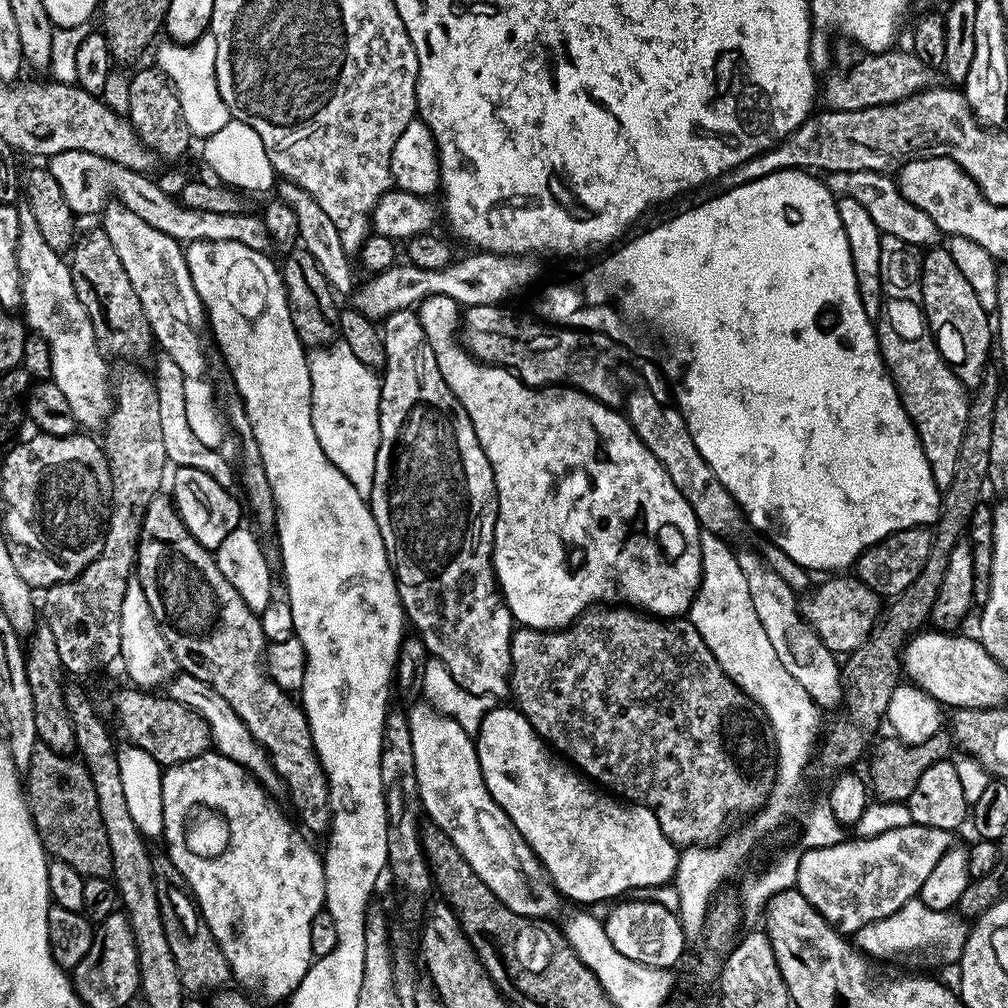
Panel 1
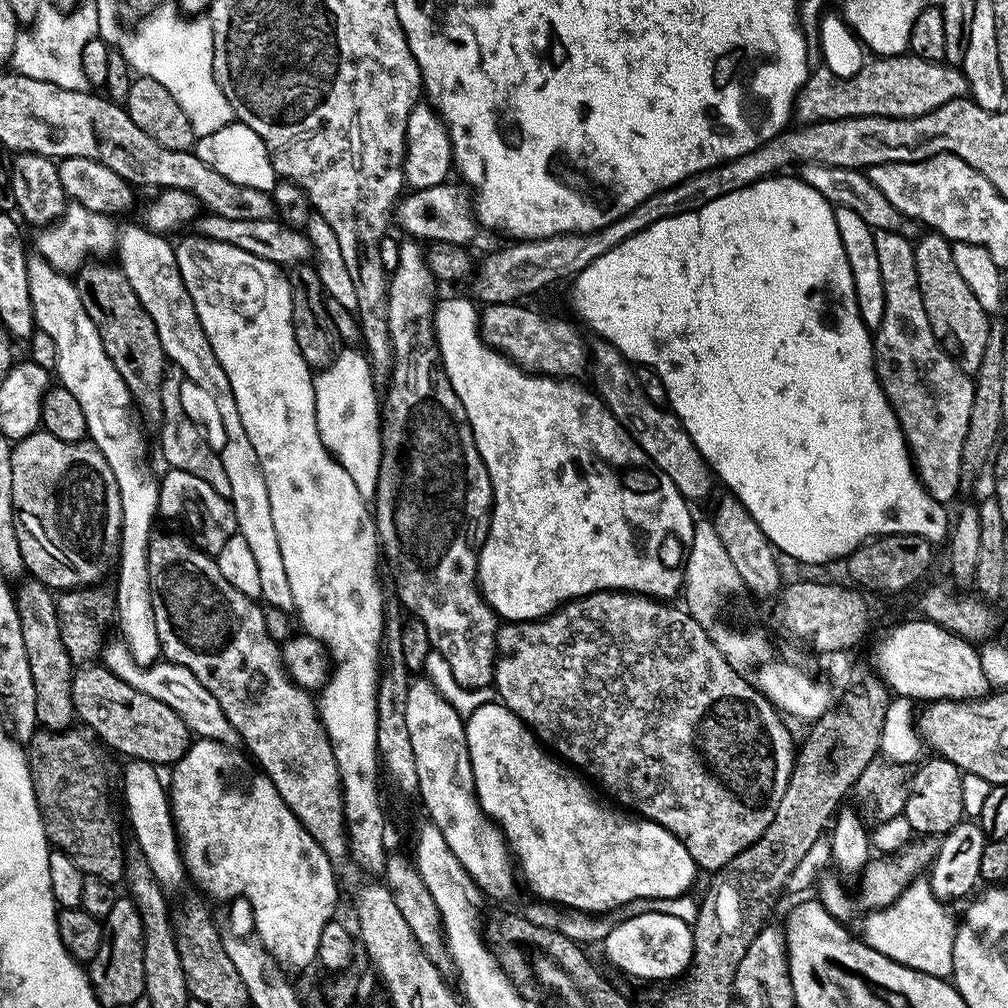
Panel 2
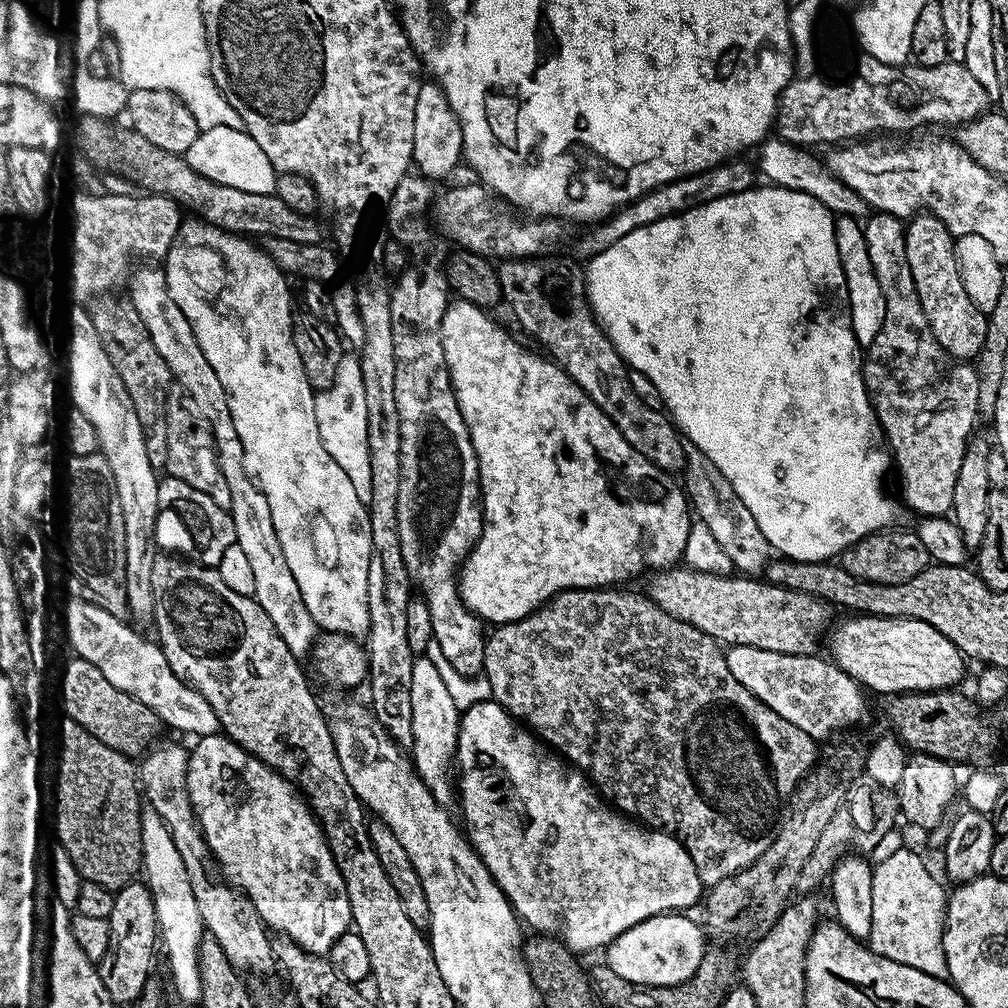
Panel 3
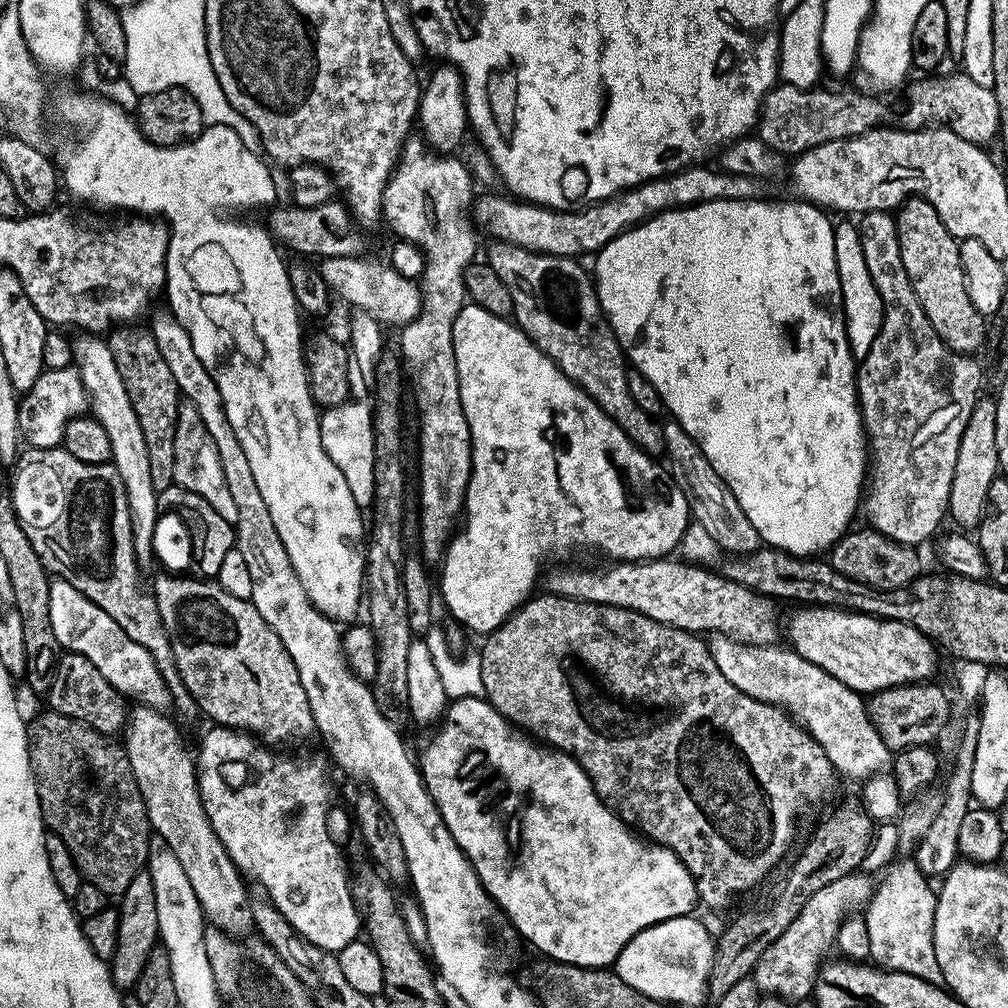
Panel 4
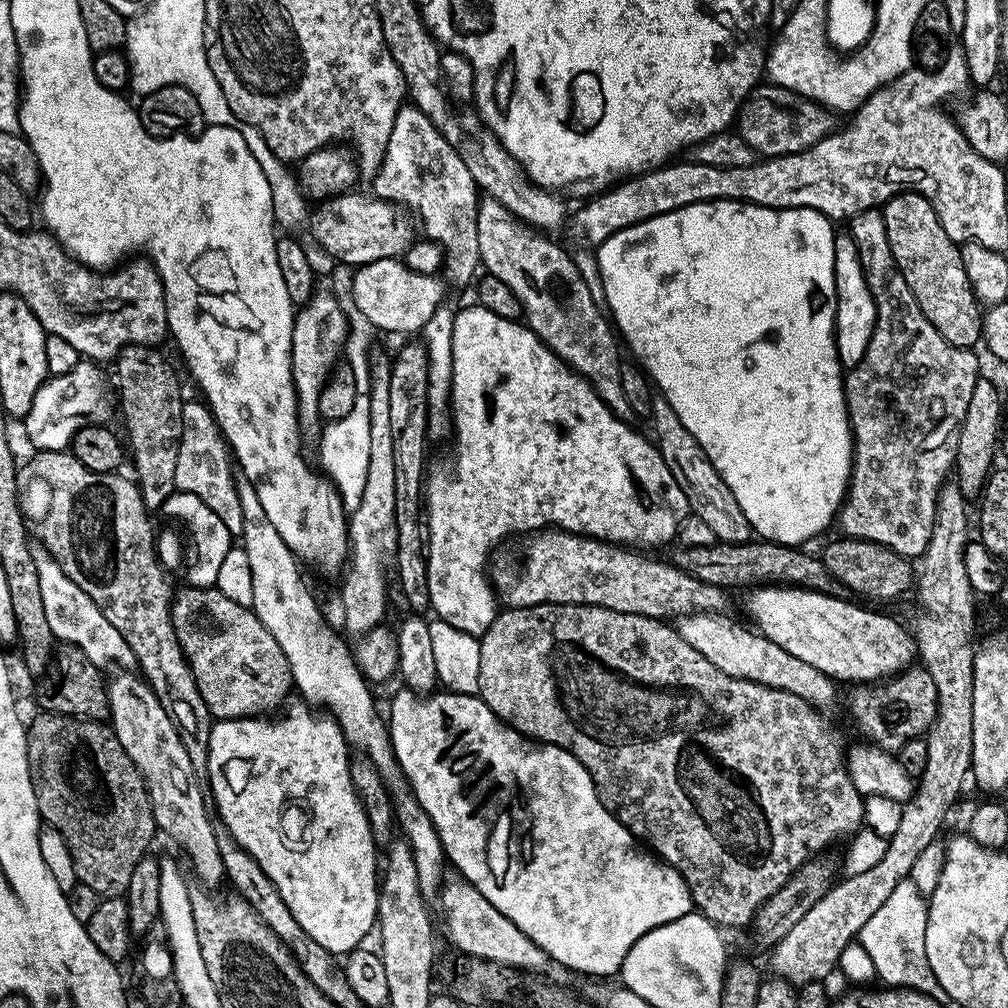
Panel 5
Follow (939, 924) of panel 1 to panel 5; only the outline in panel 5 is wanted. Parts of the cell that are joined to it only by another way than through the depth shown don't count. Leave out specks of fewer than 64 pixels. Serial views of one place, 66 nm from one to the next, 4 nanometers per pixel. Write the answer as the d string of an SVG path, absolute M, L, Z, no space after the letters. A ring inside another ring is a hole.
M907 877L901 880L888 900L863 926L858 941L874 962L877 977L884 980L887 987L926 993L942 1002L947 996L930 970L929 959L926 958L927 921L927 899L923 891L914 885L911 877Z

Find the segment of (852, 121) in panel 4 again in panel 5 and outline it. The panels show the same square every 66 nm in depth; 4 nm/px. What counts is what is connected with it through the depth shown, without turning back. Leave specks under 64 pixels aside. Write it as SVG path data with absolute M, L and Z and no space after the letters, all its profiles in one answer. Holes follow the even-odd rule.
M761 82L744 99L738 113L740 137L761 157L789 156L805 152L831 132L837 131L837 117L821 104L813 104L806 96L799 96L771 82Z

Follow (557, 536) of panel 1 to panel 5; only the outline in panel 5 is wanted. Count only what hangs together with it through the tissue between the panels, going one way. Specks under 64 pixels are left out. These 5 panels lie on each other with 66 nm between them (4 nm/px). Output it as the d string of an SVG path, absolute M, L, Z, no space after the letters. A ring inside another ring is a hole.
M473 306L460 308L454 322L454 354L452 355L452 426L456 449L452 452L452 461L444 460L441 464L433 463L430 475L424 485L426 505L426 551L428 553L428 602L431 611L439 619L450 622L454 630L462 630L474 637L483 636L494 622L498 611L498 597L492 587L492 581L486 569L489 567L488 555L499 540L507 536L516 536L519 532L535 534L551 526L556 530L574 532L582 536L594 536L597 540L606 540L610 544L621 546L640 546L636 544L664 544L667 540L677 539L680 524L690 514L686 494L674 482L674 474L662 462L662 454L647 435L635 432L628 420L620 420L602 402L602 398L592 389L592 383L572 371L564 361L559 360L550 349L532 333L531 328L515 320L507 320L494 314L489 308Z

